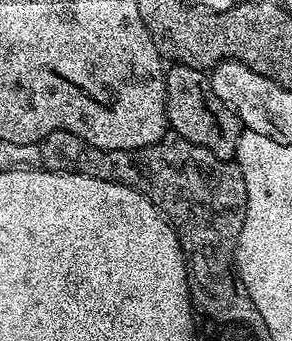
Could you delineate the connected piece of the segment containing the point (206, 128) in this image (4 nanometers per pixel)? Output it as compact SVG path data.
M176 63L166 71L165 82L167 123L172 133L207 148L217 158L230 161L236 155L243 125L237 115L215 96L208 84L208 75L200 68Z

